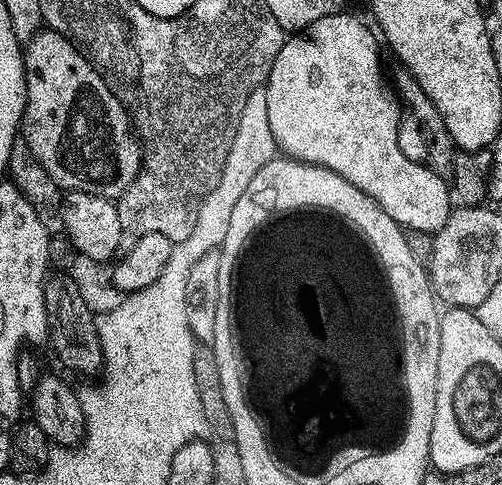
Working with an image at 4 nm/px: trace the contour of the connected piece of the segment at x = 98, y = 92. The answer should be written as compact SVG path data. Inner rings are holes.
M49 29L37 31L30 38L29 43L25 44L22 60L26 70L26 108L22 114L22 126L20 128L21 142L26 143L32 153L32 157L36 157L36 161L40 161L40 165L44 165L44 169L48 169L48 177L52 177L52 181L56 181L58 187L66 191L83 191L84 193L99 195L105 199L117 200L118 196L126 192L128 185L132 185L132 181L136 181L136 177L142 171L142 144L132 126L130 112L110 92L108 85L102 80L102 76L98 74L97 69L78 52L77 47L72 46L60 33Z

